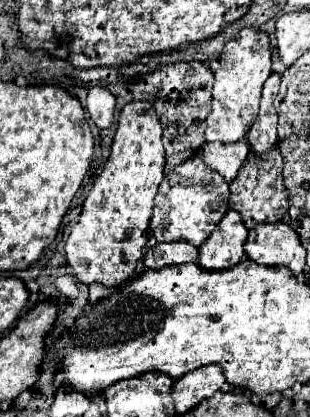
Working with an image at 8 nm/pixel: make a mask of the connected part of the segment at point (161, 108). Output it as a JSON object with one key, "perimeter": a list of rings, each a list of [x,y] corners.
{"perimeter":[[[181,61],[165,65],[147,73],[133,89],[133,99],[145,99],[153,103],[159,121],[163,125],[163,143],[165,143],[165,171],[177,167],[179,163],[191,159],[205,143],[203,131],[207,129],[207,115],[211,113],[211,89],[213,73],[207,63],[201,61]]]}

